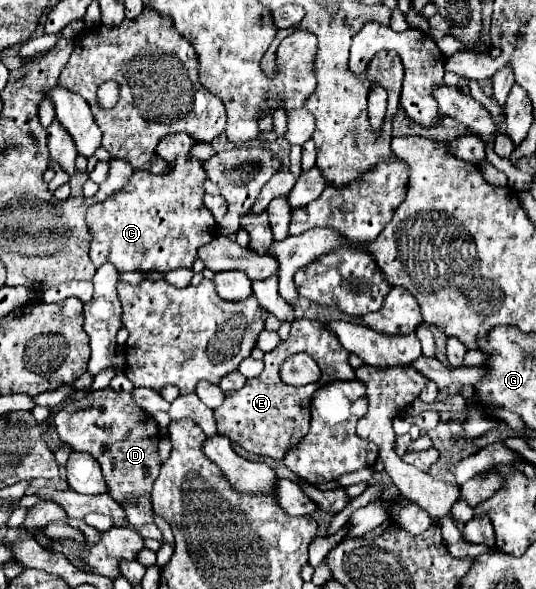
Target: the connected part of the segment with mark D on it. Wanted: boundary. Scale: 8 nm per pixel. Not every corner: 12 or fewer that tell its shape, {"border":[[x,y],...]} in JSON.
{"border":[[106,387],[54,423],[100,463],[108,493],[160,541],[150,491],[160,431],[130,393]]}

